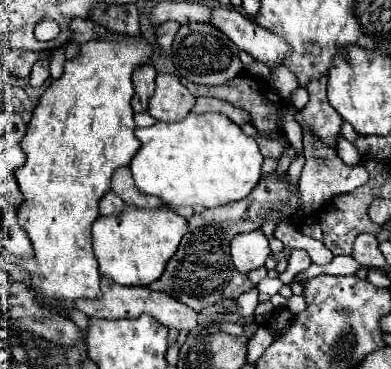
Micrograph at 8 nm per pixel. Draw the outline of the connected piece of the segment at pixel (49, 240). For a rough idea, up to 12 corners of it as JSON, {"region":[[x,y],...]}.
{"region":[[144,36],[80,44],[20,142],[36,290],[102,296],[90,228],[140,148]]}

